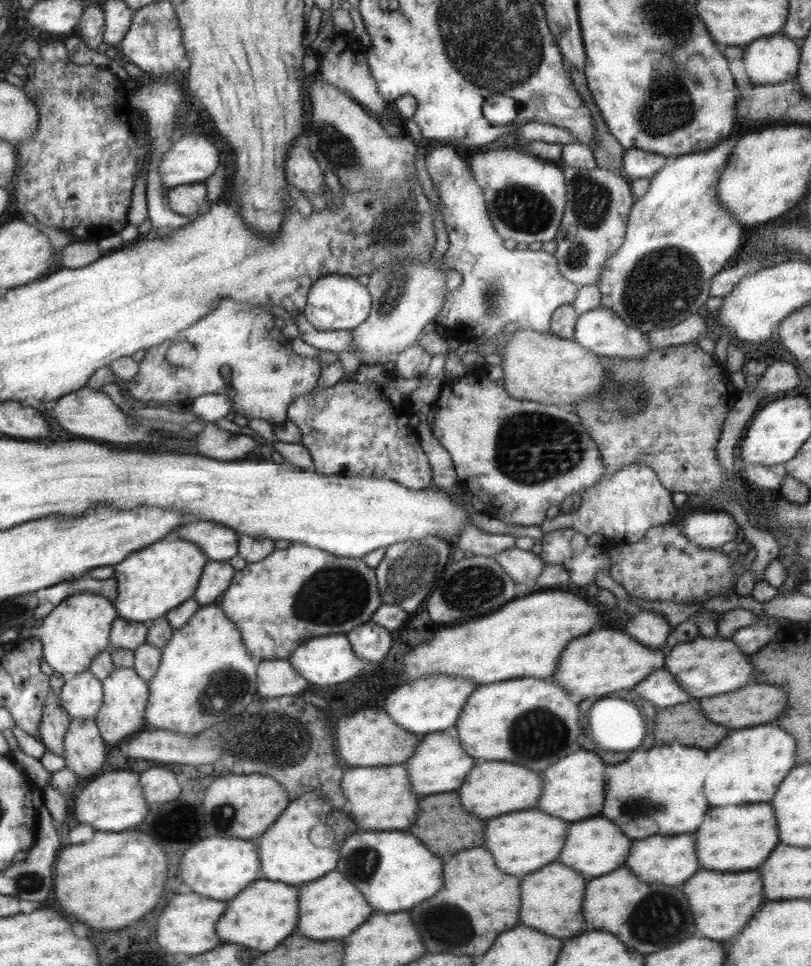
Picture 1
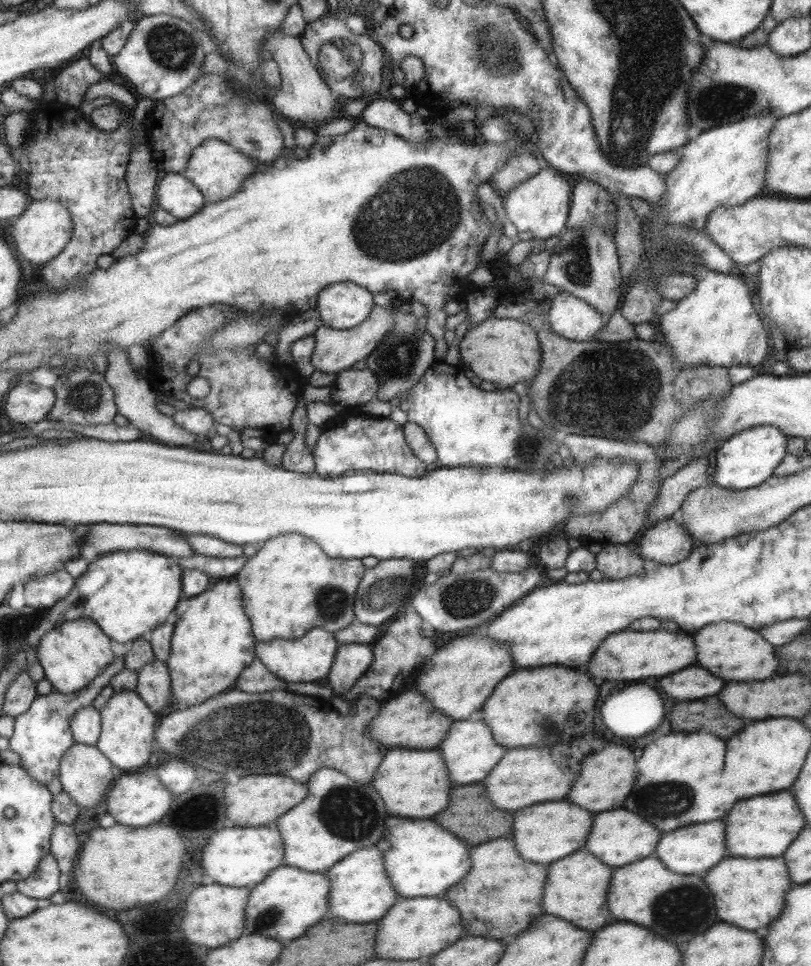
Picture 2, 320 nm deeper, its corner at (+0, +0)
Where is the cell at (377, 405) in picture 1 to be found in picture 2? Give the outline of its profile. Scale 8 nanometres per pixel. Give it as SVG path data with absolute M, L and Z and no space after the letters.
M347 411L329 420L321 428L319 442L312 450L314 471L321 478L337 478L348 471L369 470L377 474L422 475L427 465L421 462L405 442L402 427L388 417L371 418Z

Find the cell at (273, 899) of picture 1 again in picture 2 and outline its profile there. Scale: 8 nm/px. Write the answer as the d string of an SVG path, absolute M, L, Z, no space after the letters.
M276 866L265 878L250 889L244 910L245 932L260 934L286 943L304 935L310 926L328 916L328 876L294 866Z

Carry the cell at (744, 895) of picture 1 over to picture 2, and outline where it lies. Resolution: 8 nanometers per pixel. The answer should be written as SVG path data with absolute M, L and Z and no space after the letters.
M782 856L779 858L725 858L707 871L705 884L709 886L717 916L723 922L745 930L757 930L773 922L784 905L784 898L793 886Z

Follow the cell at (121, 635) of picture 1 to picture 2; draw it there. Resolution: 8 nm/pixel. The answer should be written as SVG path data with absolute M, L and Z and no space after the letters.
M116 657L91 682L71 694L61 694L51 690L46 695L37 695L29 709L14 718L13 734L8 738L8 748L19 755L19 766L39 784L49 784L59 776L59 761L74 740L70 729L70 718L75 711L92 705L99 691L108 685L109 678L124 669L123 657Z

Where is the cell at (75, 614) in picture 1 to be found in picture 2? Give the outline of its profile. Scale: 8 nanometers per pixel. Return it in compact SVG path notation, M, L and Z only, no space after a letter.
M90 618L64 620L47 631L34 648L44 678L51 683L51 690L71 694L87 686L114 659L109 642L111 640Z

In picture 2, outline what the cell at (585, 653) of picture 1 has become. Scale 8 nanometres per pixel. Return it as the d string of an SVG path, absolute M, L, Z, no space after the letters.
M624 629L609 634L607 640L595 649L587 672L591 680L599 686L603 680L633 680L647 676L667 676L695 662L695 641L686 632L667 632L667 630L649 630L645 632Z

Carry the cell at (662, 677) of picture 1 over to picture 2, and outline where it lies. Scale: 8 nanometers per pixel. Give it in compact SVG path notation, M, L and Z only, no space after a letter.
M697 664L675 671L661 678L659 682L663 692L673 696L675 700L695 700L713 696L725 686L721 678L715 678L711 672L699 668Z

